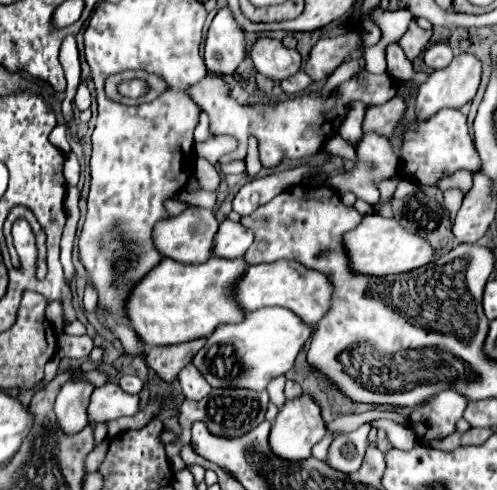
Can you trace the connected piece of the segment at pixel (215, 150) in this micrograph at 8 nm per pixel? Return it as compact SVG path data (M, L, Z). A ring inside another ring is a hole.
M213 135L206 143L196 145L196 157L206 157L212 165L218 165L220 157L233 152L238 146L237 140L229 135Z

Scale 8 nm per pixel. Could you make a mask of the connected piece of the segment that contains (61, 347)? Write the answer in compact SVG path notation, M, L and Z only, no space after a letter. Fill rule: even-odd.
M62 333L58 337L58 357L60 359L82 361L82 359L86 359L90 355L92 349L94 349L94 341L88 335L70 337L70 335Z

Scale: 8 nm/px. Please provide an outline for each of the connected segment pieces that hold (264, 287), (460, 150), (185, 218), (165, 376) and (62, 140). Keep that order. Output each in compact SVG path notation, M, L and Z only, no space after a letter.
M296 261L250 265L248 273L244 275L244 281L240 281L240 285L236 287L236 297L242 301L242 307L246 311L278 305L294 311L300 319L308 323L318 323L328 313L332 305L332 293L334 293L334 283L330 281L328 275L314 269L306 269Z
M442 109L426 123L412 123L402 135L402 171L408 179L422 181L426 185L436 185L444 175L454 173L456 169L468 169L470 173L480 169L480 157L472 145L466 117L458 109Z
M188 207L184 213L168 219L168 221L160 221L160 225L156 225L156 249L160 249L166 257L180 261L180 263L206 263L214 251L214 237L218 231L220 223L216 221L214 213L208 209L200 209L200 207Z
M196 339L196 341L188 341L188 343L180 343L180 345L166 345L166 347L152 347L144 361L150 369L156 371L156 375L164 381L164 383L174 383L178 373L192 363L194 355L204 347L206 339Z
M56 126L49 135L49 141L63 153L70 151L70 145L66 137L66 126Z

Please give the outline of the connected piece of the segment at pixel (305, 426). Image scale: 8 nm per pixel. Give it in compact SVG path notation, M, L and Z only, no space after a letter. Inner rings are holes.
M302 395L300 399L286 401L286 405L280 409L280 413L270 429L270 449L274 455L278 455L284 461L304 461L310 457L312 447L324 435L326 435L326 427L320 417L318 405L308 395Z

